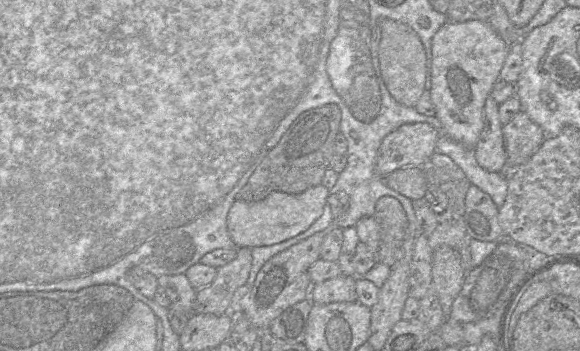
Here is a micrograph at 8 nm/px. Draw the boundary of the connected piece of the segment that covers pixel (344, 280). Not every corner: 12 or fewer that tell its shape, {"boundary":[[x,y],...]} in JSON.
{"boundary":[[356,277],[313,284],[313,304],[356,302]]}

